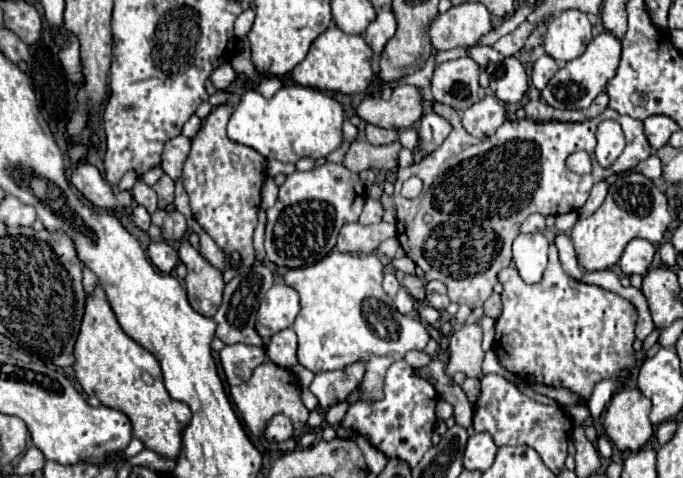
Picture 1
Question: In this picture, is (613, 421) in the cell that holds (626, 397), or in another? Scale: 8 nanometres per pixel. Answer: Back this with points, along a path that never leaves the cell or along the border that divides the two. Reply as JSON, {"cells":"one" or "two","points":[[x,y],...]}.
{"cells":"one","points":[[617,409]]}

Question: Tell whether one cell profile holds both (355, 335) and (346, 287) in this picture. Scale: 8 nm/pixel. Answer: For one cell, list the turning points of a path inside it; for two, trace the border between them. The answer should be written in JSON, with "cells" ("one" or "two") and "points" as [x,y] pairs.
{"cells":"one","points":[[355,311]]}

